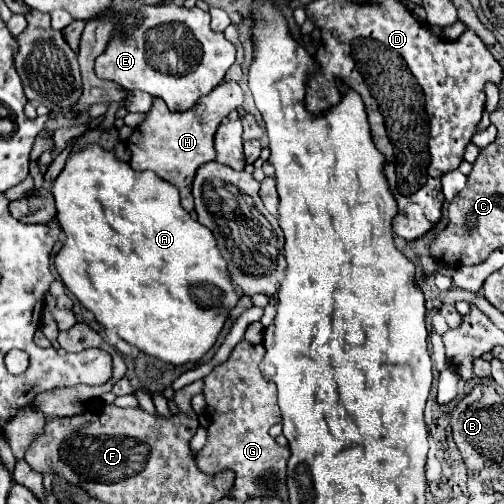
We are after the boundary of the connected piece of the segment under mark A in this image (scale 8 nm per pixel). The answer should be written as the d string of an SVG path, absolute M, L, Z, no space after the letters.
M94 144L92 148L86 148L82 152L76 152L68 158L64 170L60 172L60 176L54 180L52 186L52 194L56 198L56 210L58 210L58 220L62 224L62 230L66 232L66 244L62 246L62 250L56 256L56 270L62 278L62 282L66 284L66 288L80 300L80 304L88 310L94 312L96 322L100 322L100 326L116 330L120 334L122 340L126 340L130 346L136 346L138 350L146 352L148 356L160 358L162 362L180 366L186 362L198 362L216 342L224 322L230 316L230 310L236 306L238 302L238 294L234 290L228 266L216 246L214 234L202 226L198 220L194 220L182 206L180 206L180 196L176 192L176 188L172 188L172 184L168 184L166 180L160 180L160 176L156 176L154 172L146 170L140 172L140 178L136 174L136 170L130 168L130 164L120 162L112 152L102 150L98 144Z

